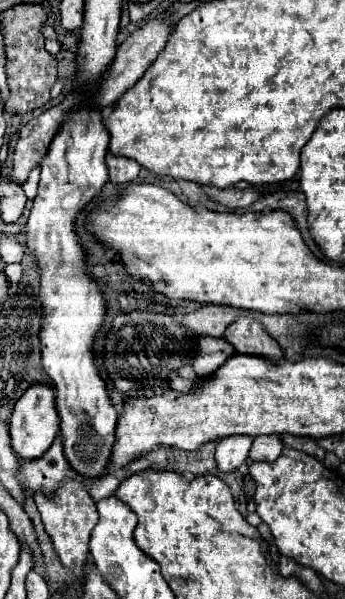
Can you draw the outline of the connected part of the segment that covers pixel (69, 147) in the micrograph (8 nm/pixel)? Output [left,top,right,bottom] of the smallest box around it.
[27,106,119,476]

